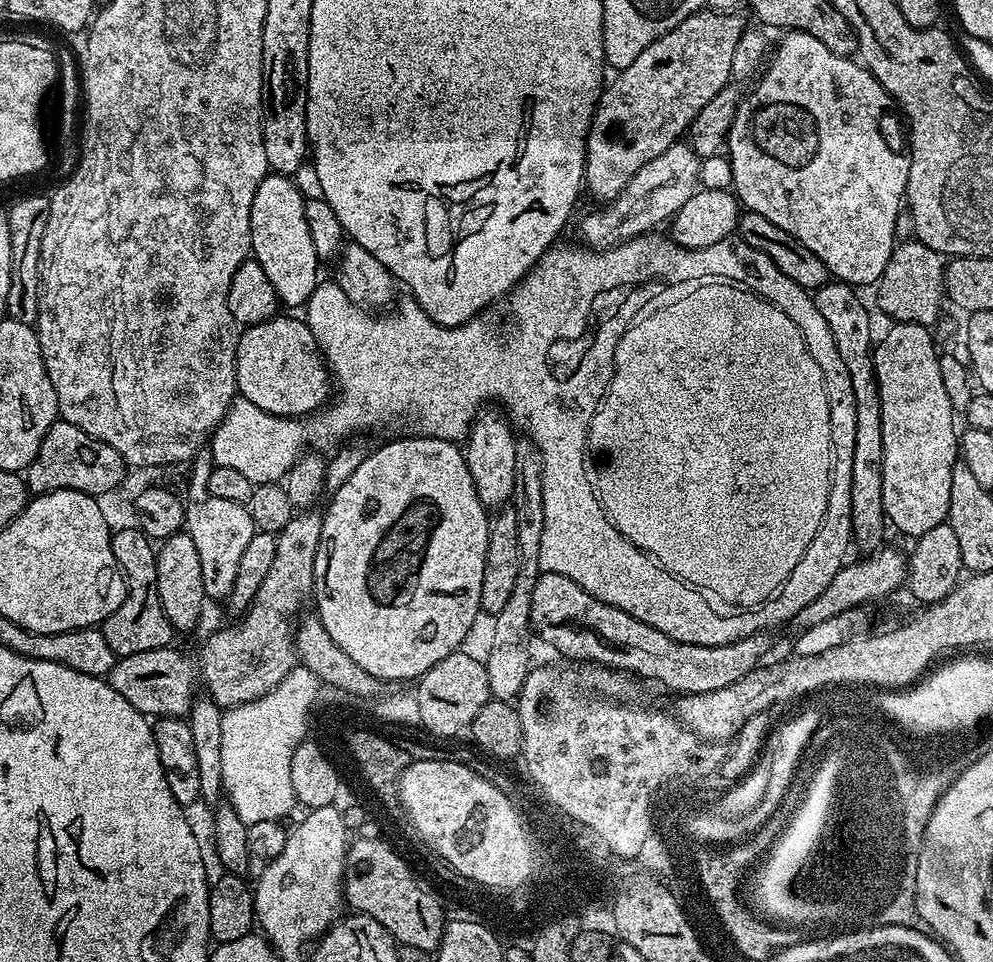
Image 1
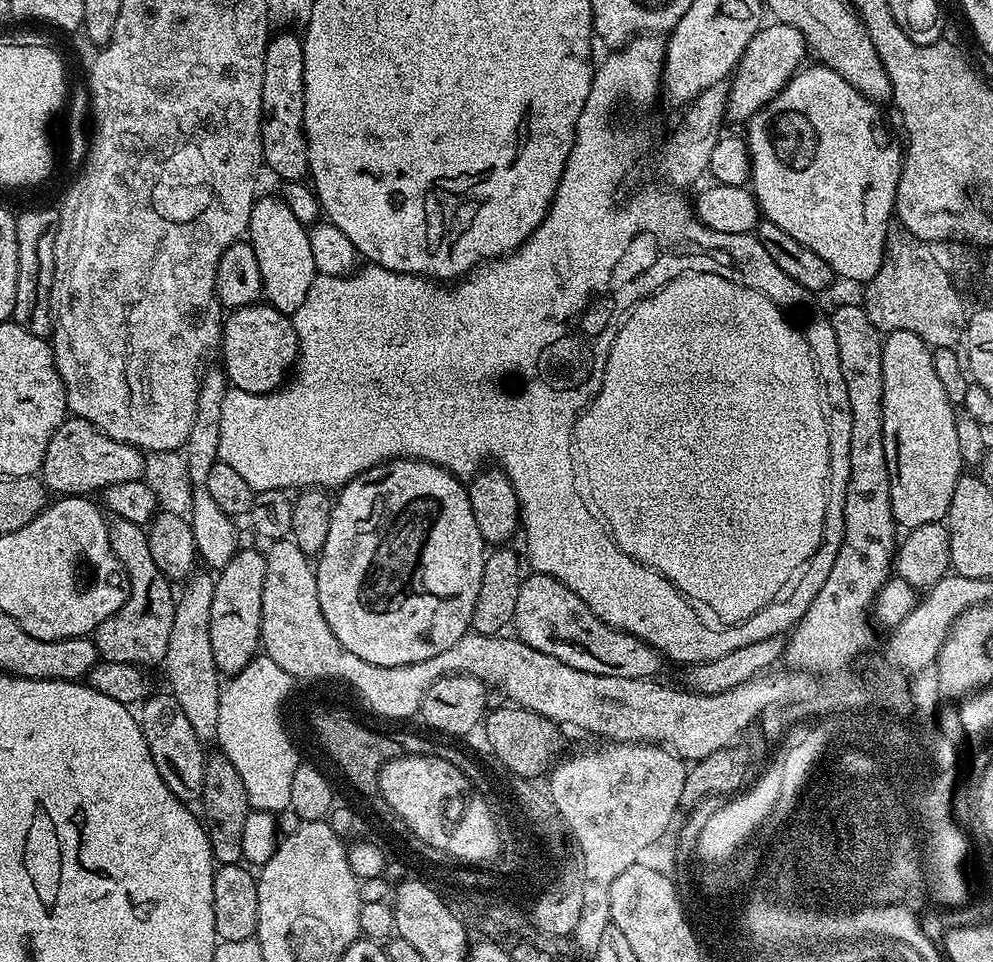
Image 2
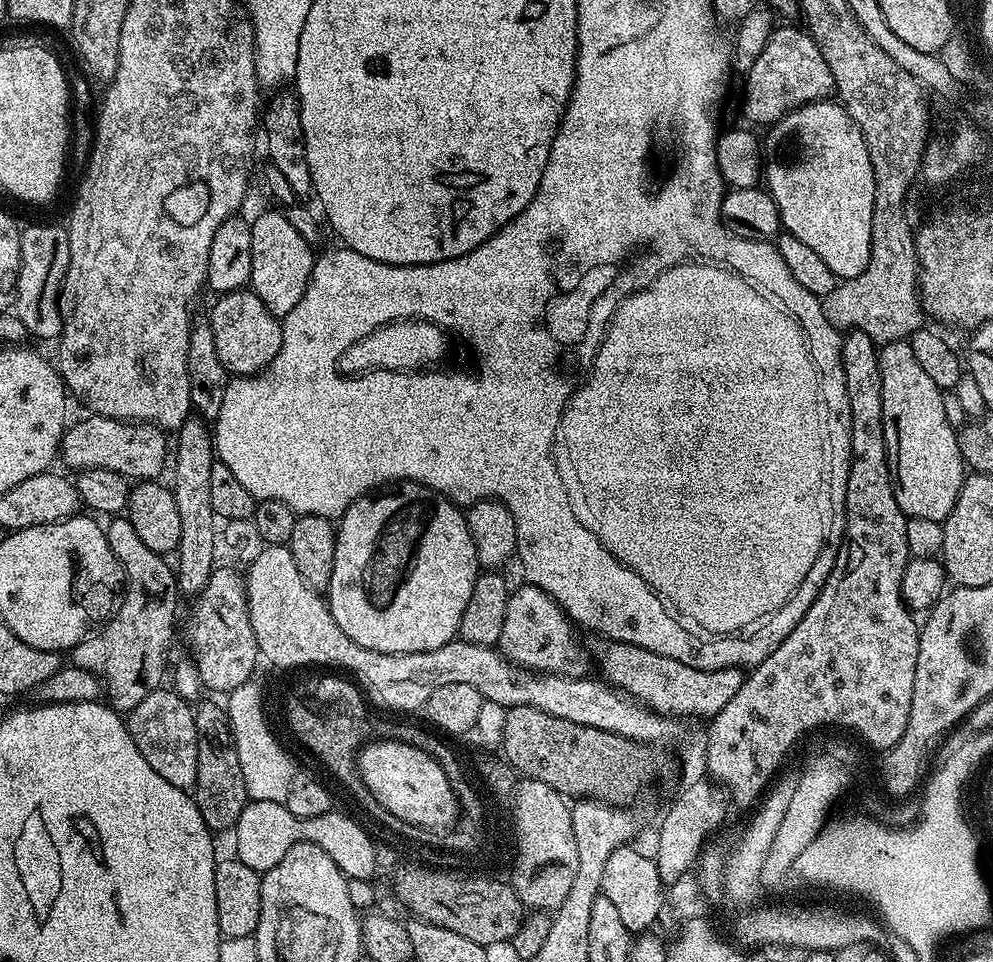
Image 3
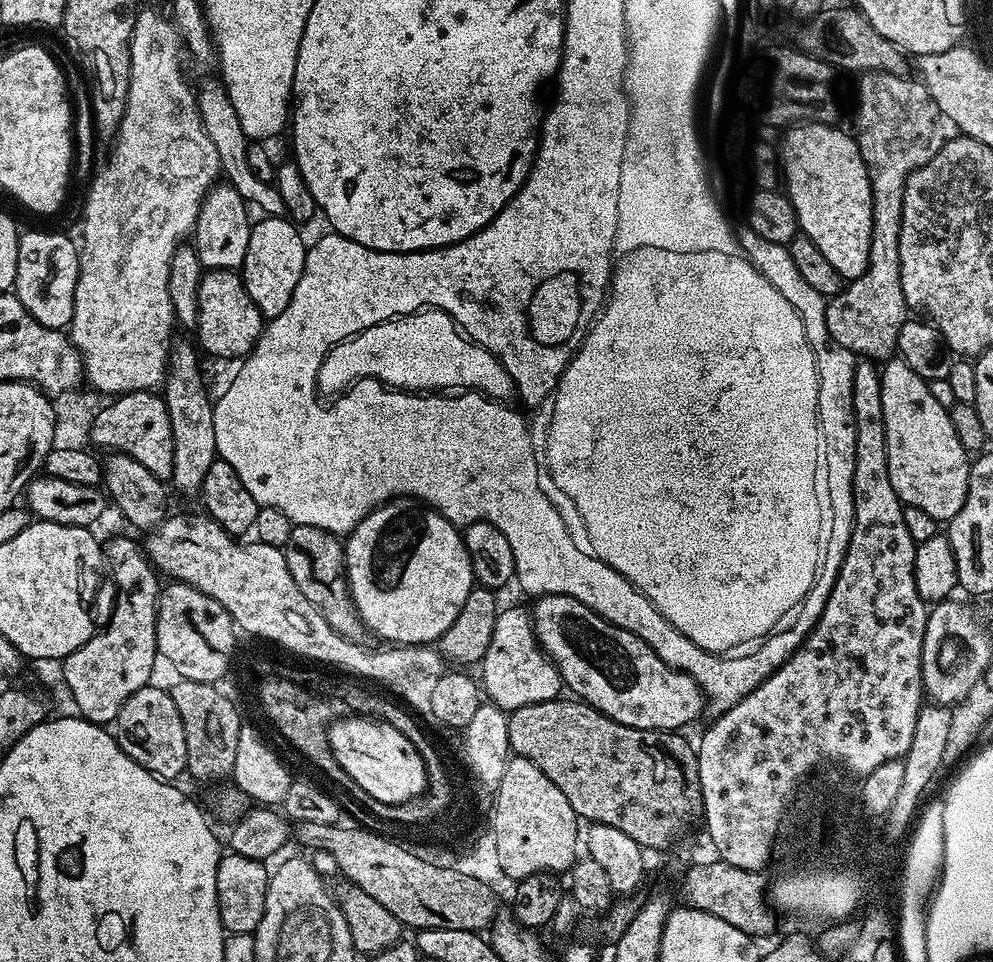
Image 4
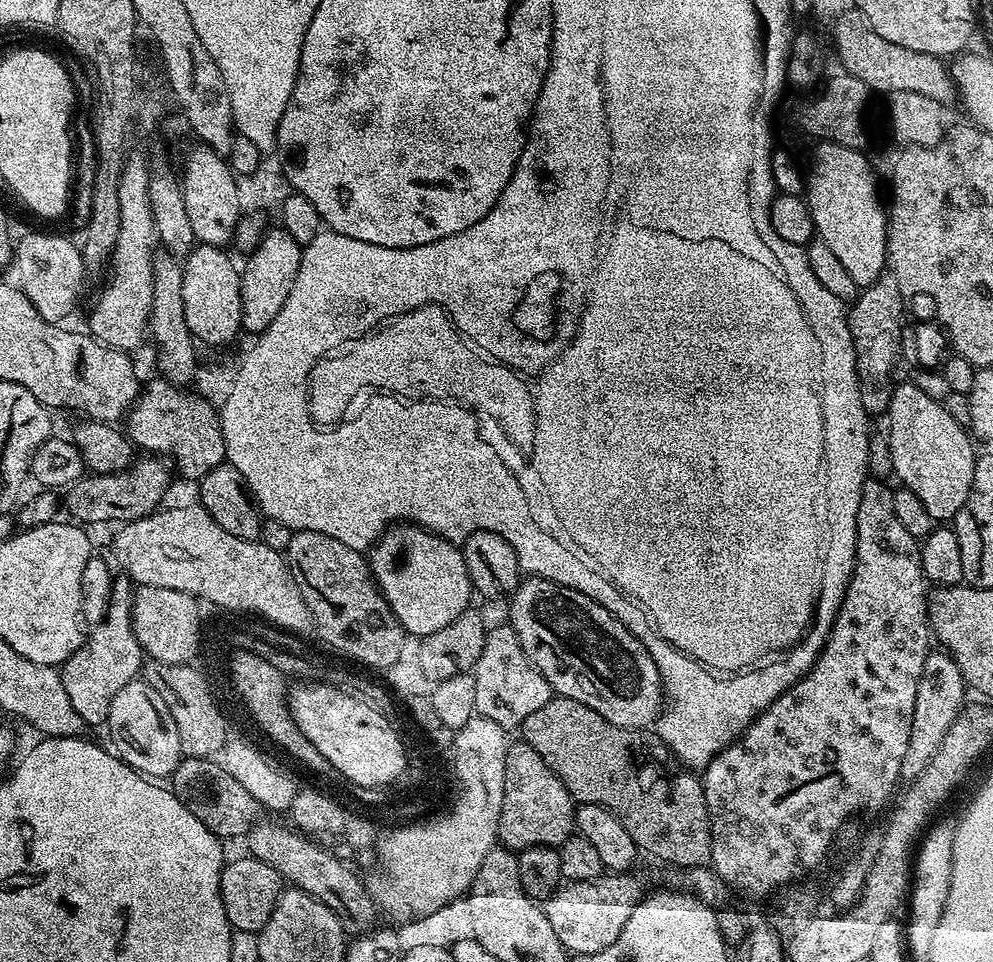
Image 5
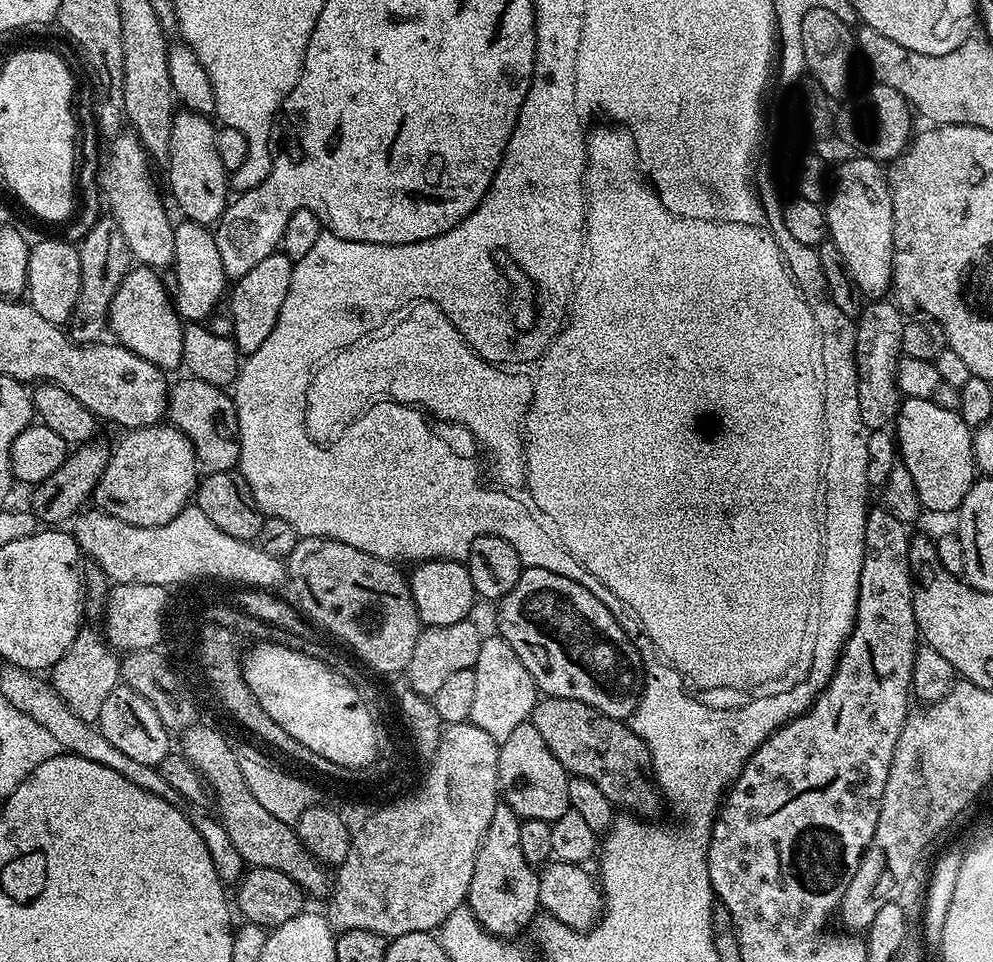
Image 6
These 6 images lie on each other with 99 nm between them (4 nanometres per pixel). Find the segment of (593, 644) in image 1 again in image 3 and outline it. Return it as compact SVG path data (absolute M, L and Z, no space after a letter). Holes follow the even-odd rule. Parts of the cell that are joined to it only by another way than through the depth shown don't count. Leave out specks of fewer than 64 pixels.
M527 582L521 585L521 588L513 587L509 591L498 650L517 668L549 676L587 677L590 660L572 633L574 624L568 613L557 600L546 594L546 590Z

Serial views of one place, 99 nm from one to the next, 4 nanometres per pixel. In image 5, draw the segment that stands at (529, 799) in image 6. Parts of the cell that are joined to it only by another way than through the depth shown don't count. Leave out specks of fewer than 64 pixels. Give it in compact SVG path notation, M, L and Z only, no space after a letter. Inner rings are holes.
M512 742L506 754L506 782L498 840L503 847L556 848L573 835L576 814L572 795L562 786L558 774L542 762L538 750L523 742Z

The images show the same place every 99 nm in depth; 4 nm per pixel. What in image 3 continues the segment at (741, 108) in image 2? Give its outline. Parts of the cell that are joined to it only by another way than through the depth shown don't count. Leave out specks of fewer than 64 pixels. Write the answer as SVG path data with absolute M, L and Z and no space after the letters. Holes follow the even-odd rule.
M773 27L772 36L766 42L765 49L750 67L746 75L748 89L744 92L744 116L749 125L777 124L788 112L811 104L813 100L827 100L833 95L836 83L822 58L819 48L803 27Z

